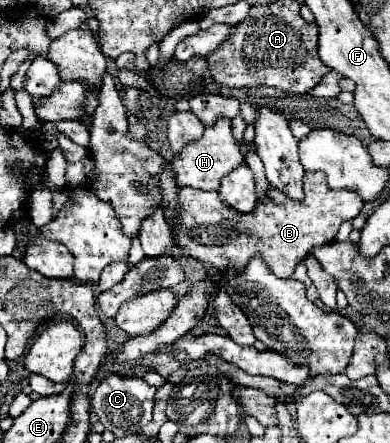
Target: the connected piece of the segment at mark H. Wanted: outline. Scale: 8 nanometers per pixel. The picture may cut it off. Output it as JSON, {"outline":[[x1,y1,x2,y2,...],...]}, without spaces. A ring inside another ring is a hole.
{"outline":[[216,118,214,126,206,126,200,140,184,146,172,160,172,168,176,172,178,186,190,186,198,190,216,190,220,186,220,178,224,178,228,172,238,168,244,162,244,156,232,136,230,130,230,118]]}

